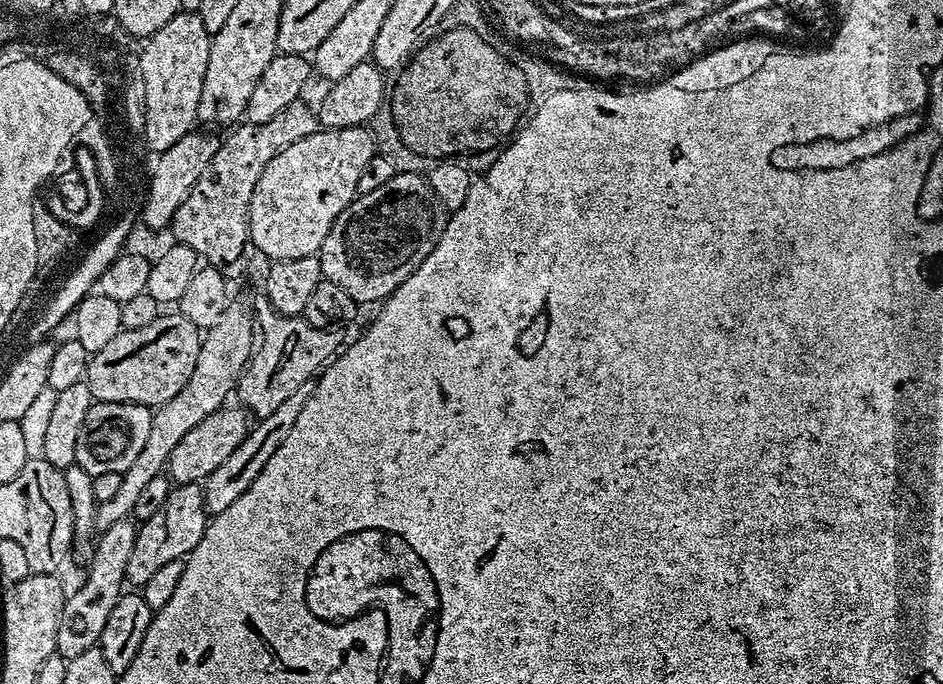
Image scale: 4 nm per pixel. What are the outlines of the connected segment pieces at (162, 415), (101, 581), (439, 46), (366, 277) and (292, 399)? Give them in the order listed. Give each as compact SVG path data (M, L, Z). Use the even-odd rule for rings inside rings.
M226 311L213 328L203 333L198 362L194 362L194 374L190 374L186 386L182 386L182 390L178 390L178 394L174 394L170 402L159 405L153 411L150 435L138 456L156 456L156 462L167 469L174 446L178 446L178 442L182 442L182 438L186 438L186 434L190 434L190 430L194 430L198 422L202 422L202 418L225 407L227 400L224 399L239 384L240 374L248 366L244 356L249 359L252 357L254 344L248 340L248 330L252 326L254 324L244 324L244 316L230 315Z
M129 518L114 522L114 526L99 533L100 541L92 552L92 565L88 568L88 577L81 582L76 596L69 595L62 606L62 614L58 618L55 655L63 656L65 660L70 661L78 658L78 654L86 654L86 650L99 645L106 618L110 618L110 610L114 610L126 584L126 561L134 551L137 527L137 521Z
M437 31L421 43L412 53L412 59L403 65L395 76L396 85L393 88L391 85L390 88L392 124L396 127L401 142L414 155L425 156L428 162L464 158L460 156L466 155L467 152L488 152L496 147L499 149L521 127L529 111L530 97L525 91L520 74L511 65L504 65L492 49L481 44L480 40L469 32Z
M397 171L396 176L386 182L386 186L378 186L378 190L373 190L370 194L357 195L356 199L346 206L346 210L338 214L318 253L321 277L342 286L342 290L346 290L346 294L350 294L350 298L354 298L357 305L375 305L387 300L395 288L402 286L402 282L406 282L406 278L410 278L410 274L418 270L426 254L434 250L440 237L445 212L444 205L421 173L419 176L416 172Z
M307 383L302 385L298 390L290 394L289 398L281 403L270 414L259 419L248 432L246 439L239 444L237 450L222 462L216 470L202 482L204 489L204 503L208 509L209 515L216 515L232 506L250 488L254 479L262 472L263 466L270 460L270 455L278 450L278 446L286 440L287 435L293 430L295 422L298 420L302 408L312 395L313 385ZM257 424L257 425L256 425Z

